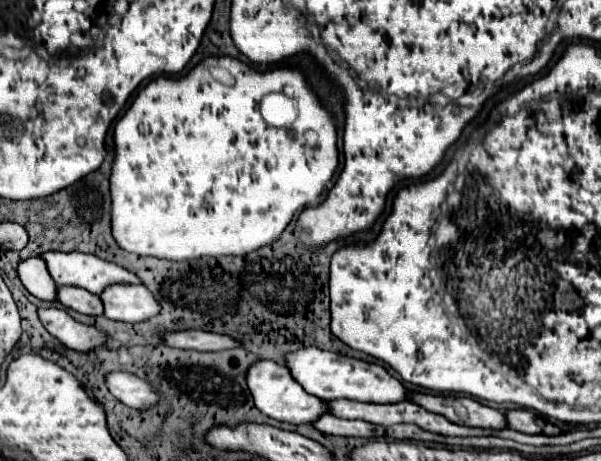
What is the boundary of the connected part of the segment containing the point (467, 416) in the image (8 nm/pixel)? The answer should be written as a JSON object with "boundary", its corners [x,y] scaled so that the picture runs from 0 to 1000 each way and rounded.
{"boundary":[[[679,848],[676,866],[719,892],[739,900],[752,918],[782,922],[782,926],[842,926],[839,896],[819,883],[809,883],[782,861],[755,861],[755,857],[715,857],[715,852],[689,852]]]}

